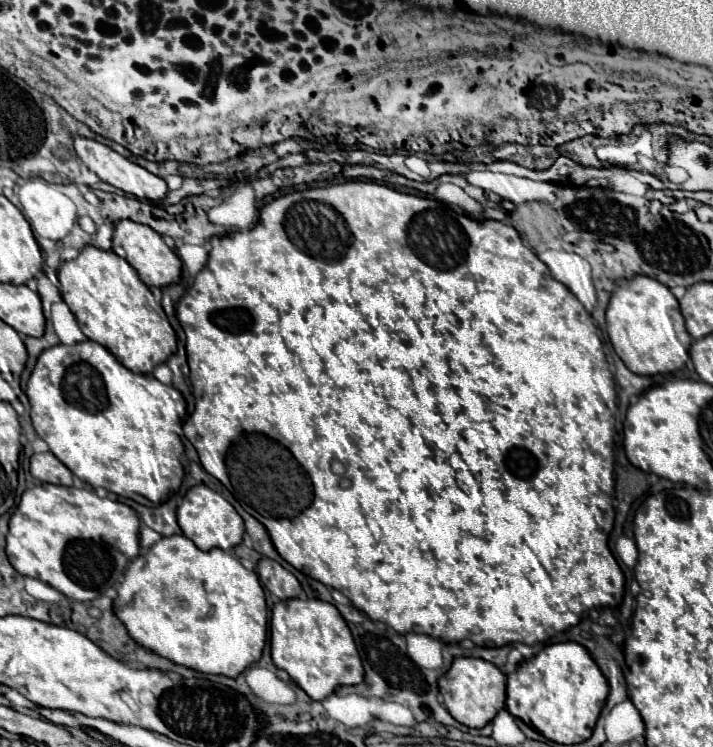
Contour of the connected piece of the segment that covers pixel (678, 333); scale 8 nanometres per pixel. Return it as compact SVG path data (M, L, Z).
M634 277L626 287L616 287L606 311L608 335L614 351L636 375L676 373L690 361L692 337L686 331L676 297L670 289L650 277Z

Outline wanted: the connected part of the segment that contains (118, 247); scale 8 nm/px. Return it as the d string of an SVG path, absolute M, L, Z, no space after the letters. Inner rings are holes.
M128 219L118 221L116 229L114 229L114 237L112 237L112 251L118 257L126 259L136 269L138 277L148 287L168 287L168 285L176 285L180 281L182 263L180 263L178 255L148 225L140 225L140 223L134 223L134 221L128 221Z

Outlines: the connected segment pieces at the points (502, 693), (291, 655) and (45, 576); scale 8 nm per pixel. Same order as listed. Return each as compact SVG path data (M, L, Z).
M458 657L454 659L448 673L438 681L440 693L444 697L444 707L462 725L472 729L486 727L500 709L506 707L506 675L492 663L484 659Z
M320 599L278 601L272 609L270 645L274 665L284 669L314 701L326 699L340 685L358 685L364 679L362 661L352 633L332 603Z
M42 483L24 491L18 509L10 517L10 531L6 535L6 555L20 575L40 579L72 601L88 603L112 585L110 577L120 575L120 571L124 571L126 561L138 557L138 531L140 519L136 511L132 511L128 505L110 499L100 499L92 489Z

